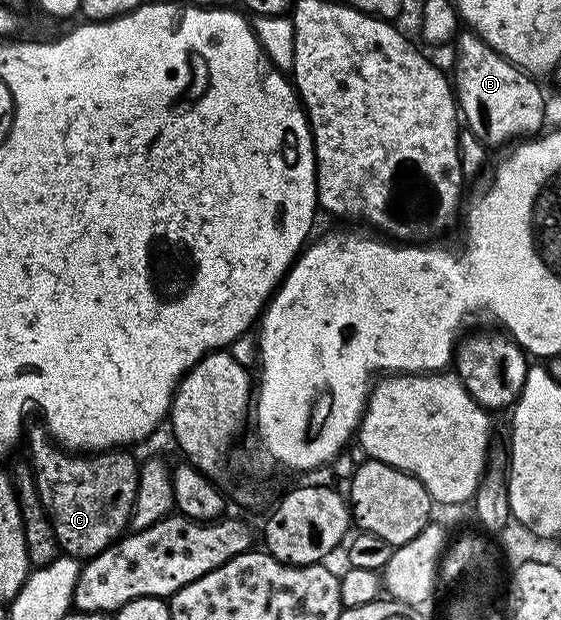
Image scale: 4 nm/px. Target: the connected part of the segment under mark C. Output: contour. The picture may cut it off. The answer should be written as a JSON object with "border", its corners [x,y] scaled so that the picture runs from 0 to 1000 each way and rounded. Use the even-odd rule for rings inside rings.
{"border":[[[78,697],[52,703],[50,726],[64,756],[61,785],[93,842],[105,885],[119,898],[155,903],[212,874],[235,840],[250,779],[251,747],[228,732],[235,729],[209,723],[137,735],[109,723]]]}

